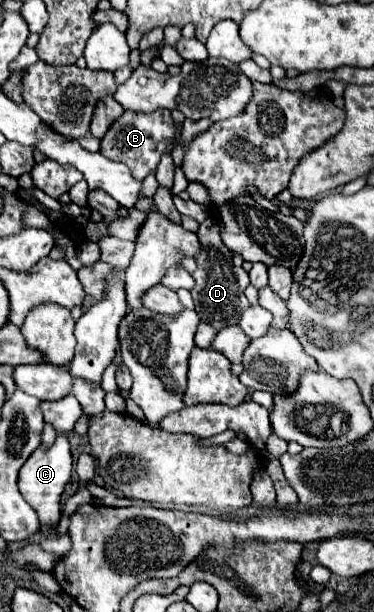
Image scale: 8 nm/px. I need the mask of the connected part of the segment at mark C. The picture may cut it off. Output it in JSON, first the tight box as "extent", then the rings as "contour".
{"extent":[18,436,72,528],"contour":[[[58,436],[54,446],[50,450],[34,450],[30,460],[20,468],[20,478],[18,478],[18,488],[24,500],[36,508],[36,514],[40,516],[42,528],[50,528],[58,524],[60,520],[60,496],[64,492],[64,486],[68,484],[72,474],[72,454],[70,454],[70,444],[66,436]]]}

